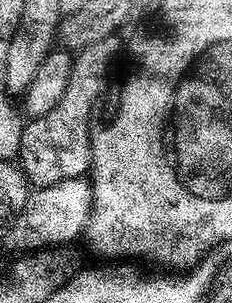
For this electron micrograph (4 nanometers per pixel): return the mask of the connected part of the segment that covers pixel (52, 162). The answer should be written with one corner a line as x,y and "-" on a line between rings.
106,35
106,39
98,39
98,43
90,43
79,50
73,56
70,83
66,83
62,99
58,99
58,104
46,111
46,115
33,117
24,125
18,164
36,189
84,177
91,170
92,108
108,85
108,72
112,69
112,60
120,53
120,40
117,35

